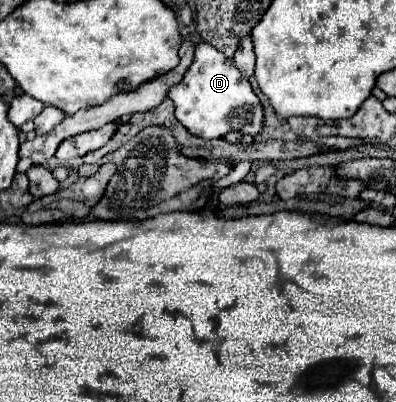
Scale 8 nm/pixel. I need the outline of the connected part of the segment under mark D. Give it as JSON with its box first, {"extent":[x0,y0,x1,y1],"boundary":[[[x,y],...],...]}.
{"extent":[168,42,262,138],"boundary":[[[198,42],[194,60],[184,78],[168,90],[168,98],[174,102],[176,118],[188,128],[188,132],[200,138],[220,138],[228,130],[242,130],[244,134],[258,134],[262,128],[262,106],[252,92],[250,82],[238,72],[230,58],[222,56],[206,42]]]}

